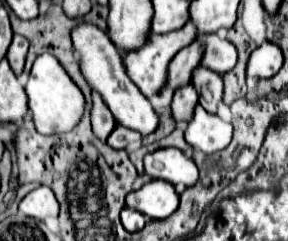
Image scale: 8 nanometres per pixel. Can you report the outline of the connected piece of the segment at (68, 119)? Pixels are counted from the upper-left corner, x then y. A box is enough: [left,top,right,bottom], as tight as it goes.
[26,54,84,136]

